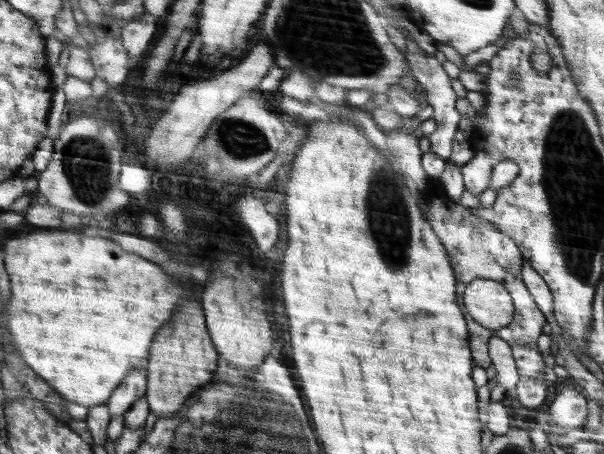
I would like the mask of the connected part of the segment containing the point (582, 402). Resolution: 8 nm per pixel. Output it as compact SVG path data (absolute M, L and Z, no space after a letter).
M571 382L563 385L562 390L549 406L550 422L548 422L548 436L552 431L554 433L560 433L560 436L564 436L565 433L570 433L572 429L584 427L586 416L588 416L587 400L587 395L580 387L573 385Z

